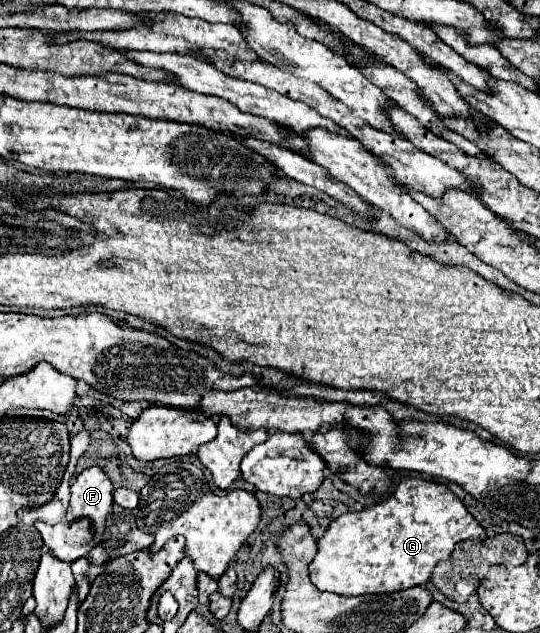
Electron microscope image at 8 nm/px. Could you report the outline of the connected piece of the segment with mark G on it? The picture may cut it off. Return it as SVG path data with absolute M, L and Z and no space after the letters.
M403 479L395 493L361 511L347 511L331 521L327 533L317 541L317 555L311 561L311 581L319 591L331 591L337 595L371 595L371 593L393 593L429 581L435 565L451 557L453 547L465 539L487 539L485 529L467 511L453 491L443 483L425 479Z

